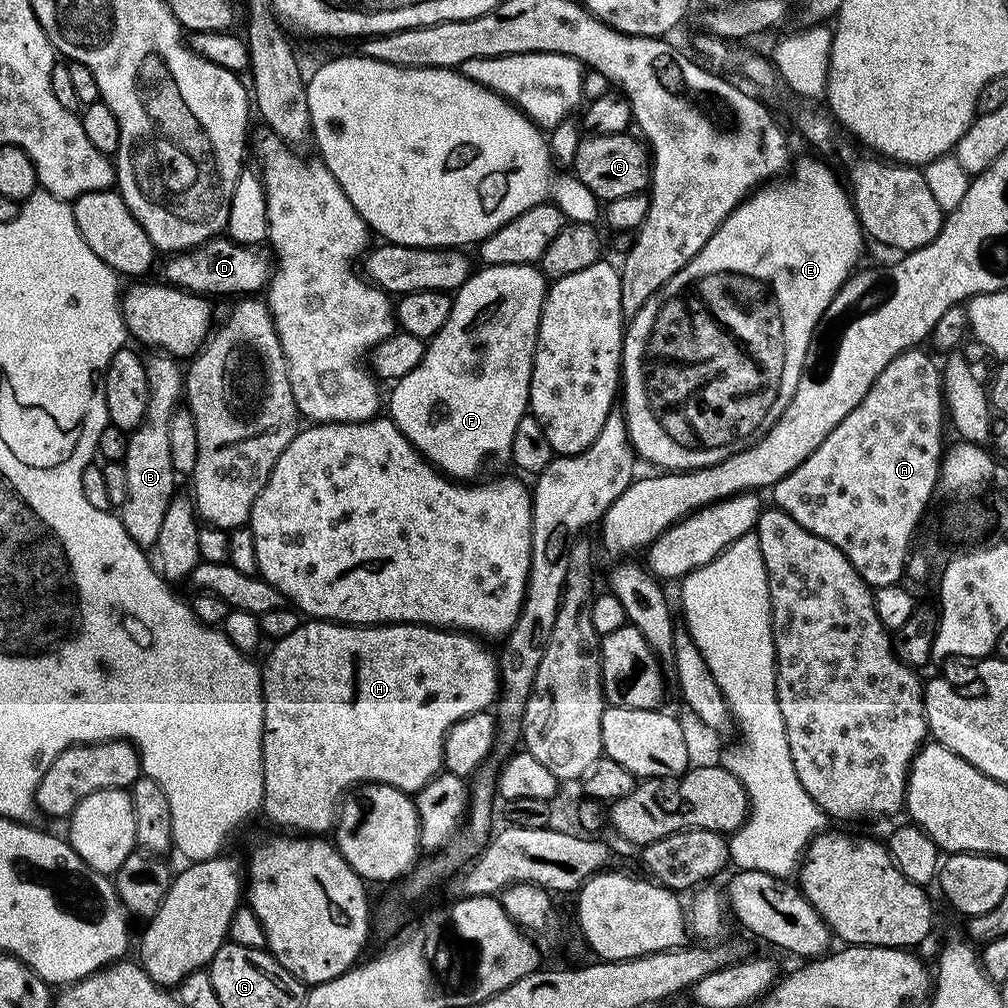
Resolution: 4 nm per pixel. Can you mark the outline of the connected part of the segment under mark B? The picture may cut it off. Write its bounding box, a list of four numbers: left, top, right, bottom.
[118,354,185,550]

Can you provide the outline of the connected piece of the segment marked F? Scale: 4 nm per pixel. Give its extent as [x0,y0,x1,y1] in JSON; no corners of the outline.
[386,264,550,482]

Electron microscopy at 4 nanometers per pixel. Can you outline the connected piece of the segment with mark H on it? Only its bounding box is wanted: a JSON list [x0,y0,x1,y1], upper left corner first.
[260,619,502,834]

